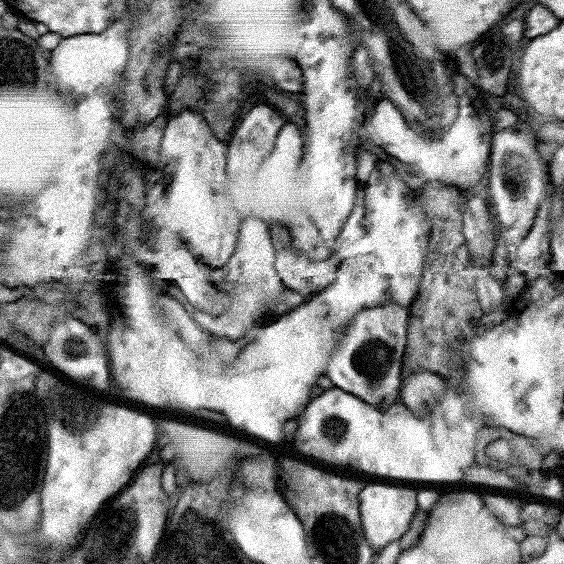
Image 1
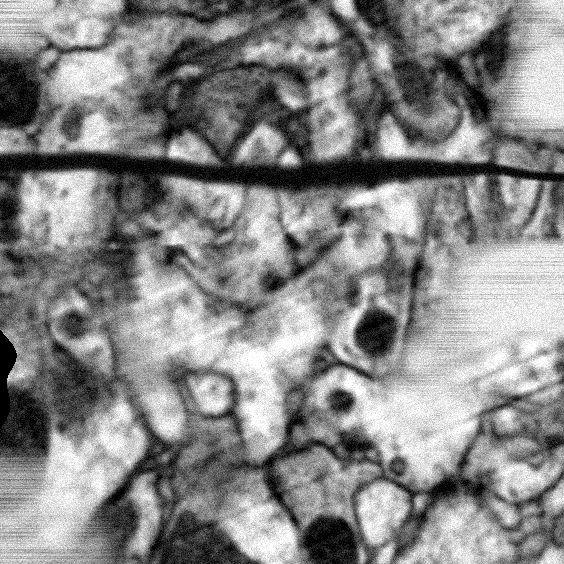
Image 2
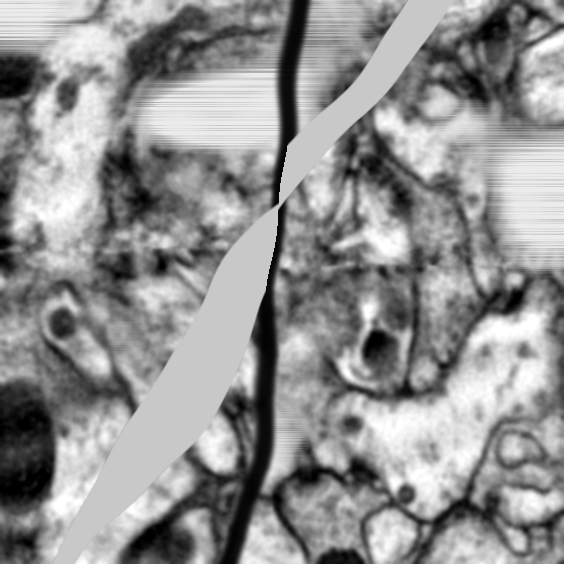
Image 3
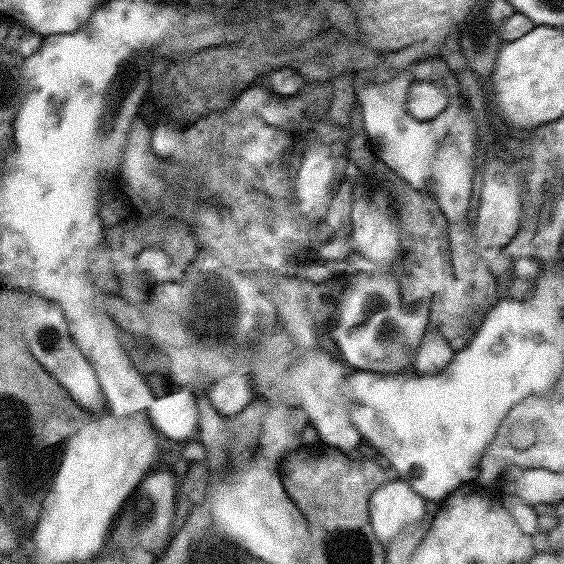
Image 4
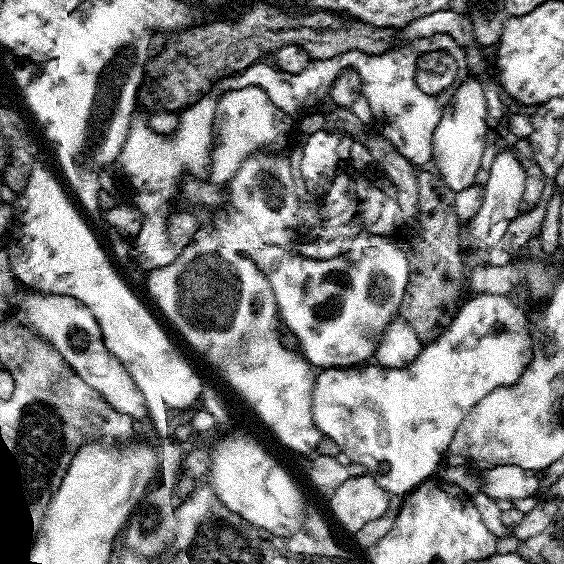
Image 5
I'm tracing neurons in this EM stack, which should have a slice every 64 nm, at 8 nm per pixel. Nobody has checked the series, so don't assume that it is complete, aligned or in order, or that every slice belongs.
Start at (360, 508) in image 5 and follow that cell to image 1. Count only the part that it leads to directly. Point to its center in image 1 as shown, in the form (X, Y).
(387, 507)

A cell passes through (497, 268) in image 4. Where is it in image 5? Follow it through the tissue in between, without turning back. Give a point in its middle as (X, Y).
(469, 200)

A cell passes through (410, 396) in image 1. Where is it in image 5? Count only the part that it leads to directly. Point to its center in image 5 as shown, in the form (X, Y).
(399, 347)

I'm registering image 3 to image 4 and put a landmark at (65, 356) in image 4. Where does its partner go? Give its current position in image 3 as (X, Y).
(76, 338)

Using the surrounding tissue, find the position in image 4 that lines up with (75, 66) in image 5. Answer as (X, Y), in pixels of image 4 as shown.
(81, 82)

